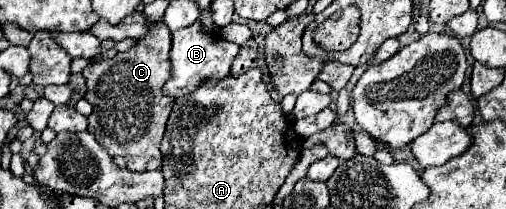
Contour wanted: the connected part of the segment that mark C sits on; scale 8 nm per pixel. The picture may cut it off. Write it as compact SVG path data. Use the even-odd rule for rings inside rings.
M149 22L151 30L129 52L119 52L113 58L103 58L89 64L83 70L87 92L85 100L93 106L89 120L89 132L105 146L109 156L123 156L131 172L161 170L161 140L169 114L173 110L173 98L163 94L163 86L169 80L169 50L171 32L165 24Z

